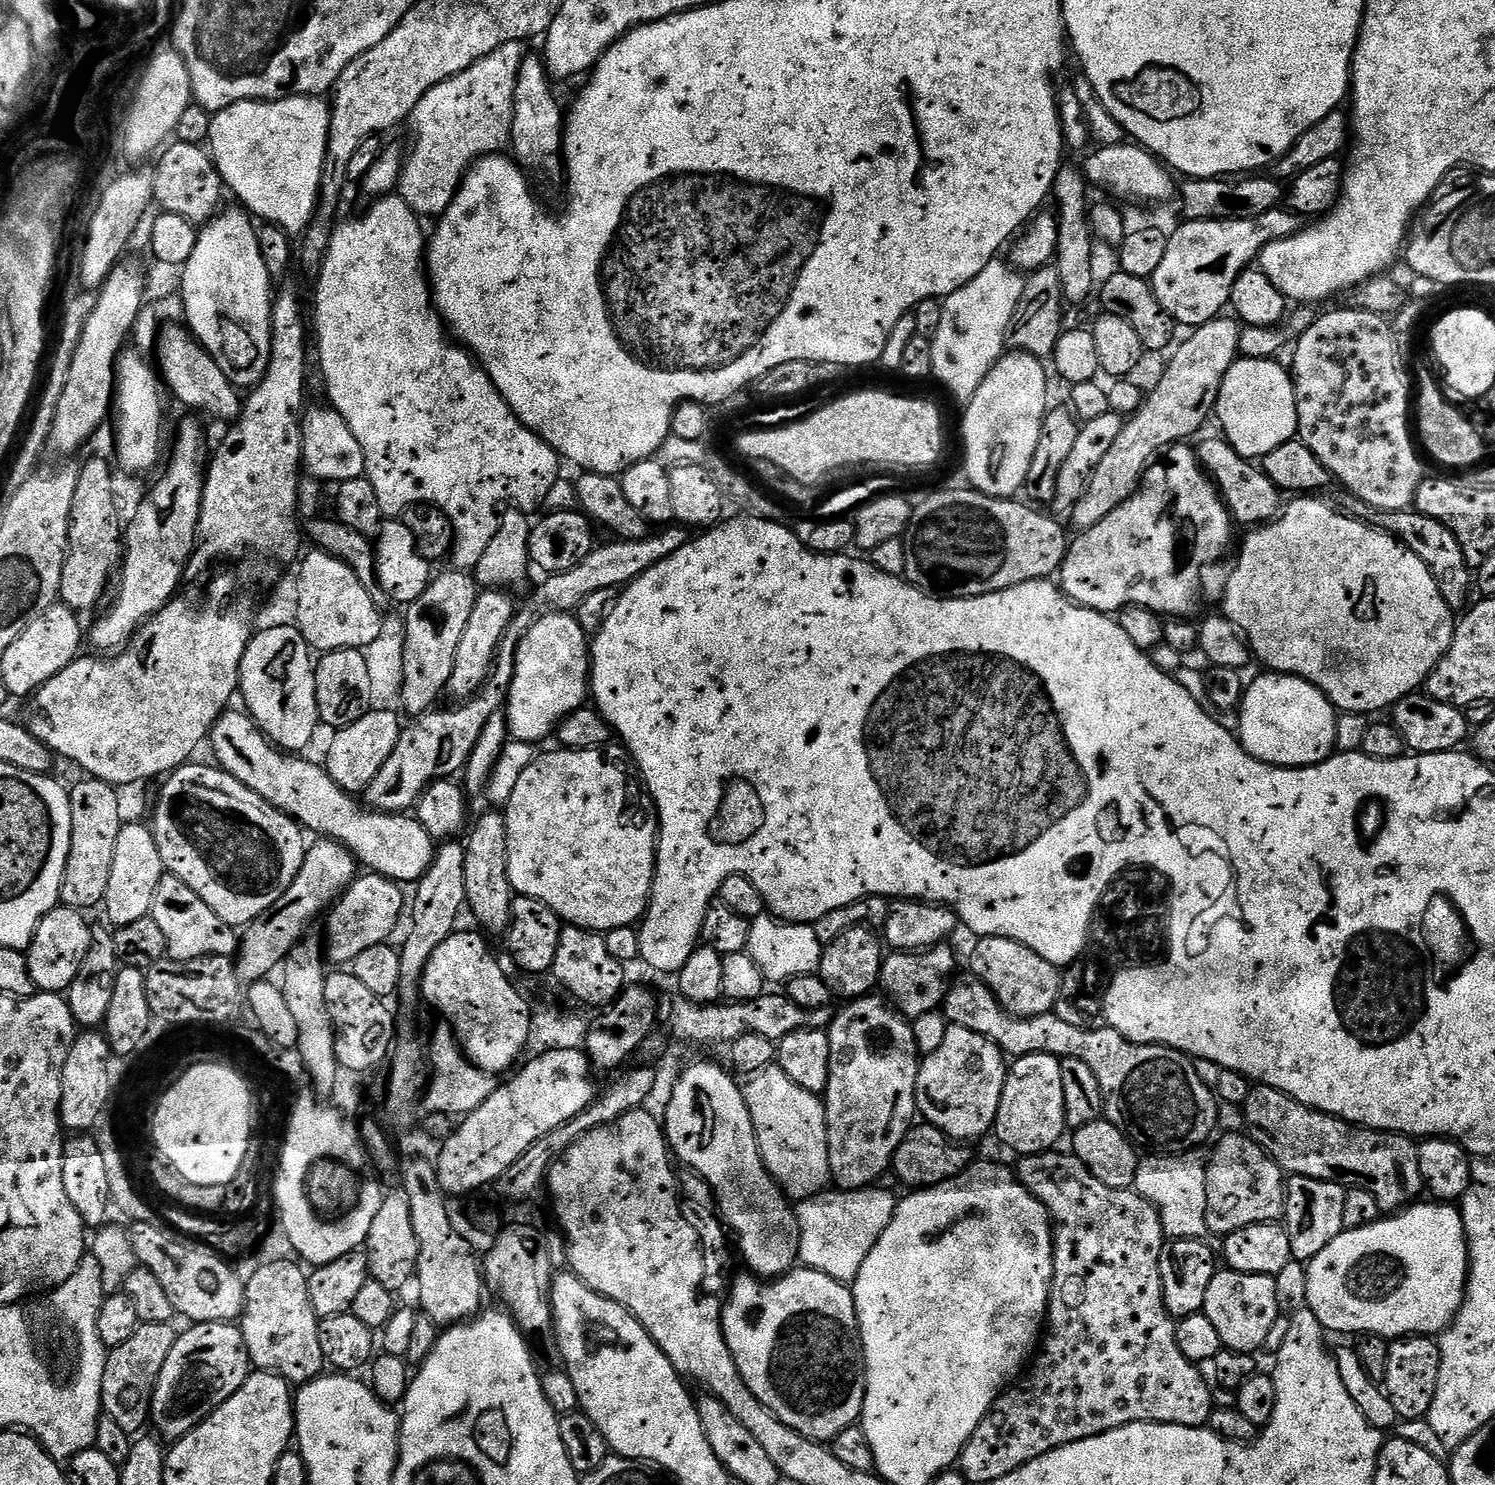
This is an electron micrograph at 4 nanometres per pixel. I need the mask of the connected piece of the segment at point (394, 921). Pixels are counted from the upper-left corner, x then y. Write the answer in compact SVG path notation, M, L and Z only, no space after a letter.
M360 874L356 879L348 885L343 896L331 905L328 916L328 942L326 940L326 956L327 959L333 960L333 965L348 966L351 965L354 958L358 958L358 954L362 954L362 950L370 950L370 946L378 946L385 942L391 941L393 938L392 931L400 924L400 915L406 912L406 896L404 900L405 889L401 887L395 880L388 880L384 876L375 874Z

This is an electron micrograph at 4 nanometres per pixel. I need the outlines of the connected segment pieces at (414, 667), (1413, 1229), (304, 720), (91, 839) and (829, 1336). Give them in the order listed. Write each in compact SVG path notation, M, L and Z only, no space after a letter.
M451 570L452 572L444 572L435 577L432 583L429 584L428 588L422 594L422 598L415 600L413 604L407 605L406 615L403 617L405 626L405 660L402 666L402 686L401 686L401 702L403 704L403 711L409 712L409 717L415 718L417 716L423 716L424 713L433 711L437 707L436 699L441 695L445 695L448 683L450 682L450 673L454 670L454 653L458 650L458 642L462 639L462 634L466 630L466 622L470 622L470 613L474 610L474 602L478 595L478 585L476 582L475 575L469 574L464 570Z
M1412 1202L1403 1210L1367 1224L1361 1228L1349 1228L1338 1234L1312 1260L1307 1261L1306 1267L1306 1307L1318 1318L1318 1322L1329 1333L1332 1332L1356 1332L1355 1334L1367 1334L1369 1336L1383 1336L1385 1338L1403 1338L1406 1336L1427 1336L1439 1334L1451 1324L1456 1312L1464 1300L1464 1289L1467 1283L1468 1268L1468 1242L1464 1237L1464 1223L1460 1217L1460 1209L1452 1202L1431 1202L1432 1204L1416 1204Z
M297 627L266 629L257 631L246 646L246 654L240 667L239 695L244 695L243 707L256 721L261 732L272 741L275 747L288 754L300 754L304 747L316 736L316 728L321 727L316 697L316 670L314 656L303 634Z
M80 778L76 785L71 785L68 797L70 798L70 854L66 858L66 874L62 878L60 891L60 904L66 908L99 909L106 898L106 886L110 886L110 870L114 866L114 849L118 842L118 834L122 827L118 816L118 794L113 785L93 780Z
M805 1266L793 1267L792 1271L784 1273L783 1276L775 1277L771 1282L765 1282L751 1274L743 1275L738 1278L736 1276L731 1281L730 1291L727 1293L727 1296L729 1295L728 1304L726 1300L720 1313L720 1325L724 1331L724 1341L738 1366L738 1374L742 1374L746 1386L754 1394L754 1398L758 1398L758 1402L762 1402L762 1406L769 1408L783 1424L790 1426L795 1432L801 1432L811 1440L832 1441L839 1432L857 1423L864 1411L864 1365L851 1287L847 1283L828 1277L826 1273L818 1269Z

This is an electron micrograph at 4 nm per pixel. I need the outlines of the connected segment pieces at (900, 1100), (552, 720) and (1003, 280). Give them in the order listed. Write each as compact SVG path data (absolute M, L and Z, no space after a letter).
M869 994L858 996L847 1001L848 1004L841 1012L837 1011L832 1017L832 1023L826 1031L830 1038L830 1078L826 1090L822 1093L824 1101L824 1113L826 1114L826 1138L828 1139L828 1161L830 1170L828 1175L831 1183L837 1189L867 1188L873 1182L879 1181L889 1171L892 1155L898 1150L900 1143L906 1138L906 1134L913 1127L912 1116L916 1111L916 1083L918 1082L918 1070L920 1069L921 1055L918 1046L914 1042L914 1030L911 1023L883 995Z
M553 612L530 626L516 651L516 669L506 701L508 735L533 746L551 737L561 720L590 700L590 636L571 612Z
M991 260L982 274L947 296L943 301L942 322L938 322L938 330L930 338L934 354L932 376L940 379L961 402L971 400L986 374L1005 355L1012 319L1022 298L1025 277L1002 260Z

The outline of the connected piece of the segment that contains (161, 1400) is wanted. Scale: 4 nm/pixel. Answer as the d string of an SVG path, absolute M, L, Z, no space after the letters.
M206 1322L188 1326L177 1335L174 1350L170 1350L166 1366L162 1366L162 1374L158 1374L152 1395L151 1427L156 1427L155 1431L165 1441L181 1440L214 1409L222 1406L226 1398L234 1395L248 1381L249 1375L246 1342L235 1323Z

